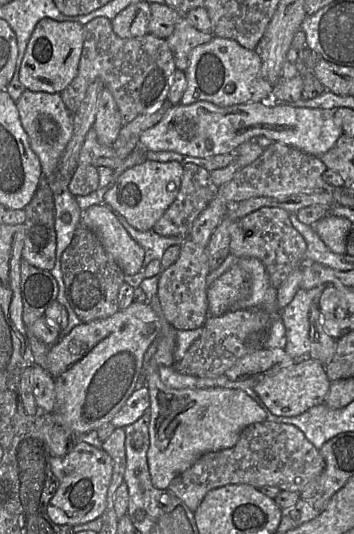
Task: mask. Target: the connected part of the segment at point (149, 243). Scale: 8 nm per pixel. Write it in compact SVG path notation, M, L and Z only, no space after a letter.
M118 215L120 222L127 229L129 235L140 245L145 251L145 257L143 262L144 268L152 260L161 260L164 252L171 246L181 246L185 240L188 238L181 237L166 237L161 236L153 231L153 229L148 231L139 231L132 227L127 220Z

